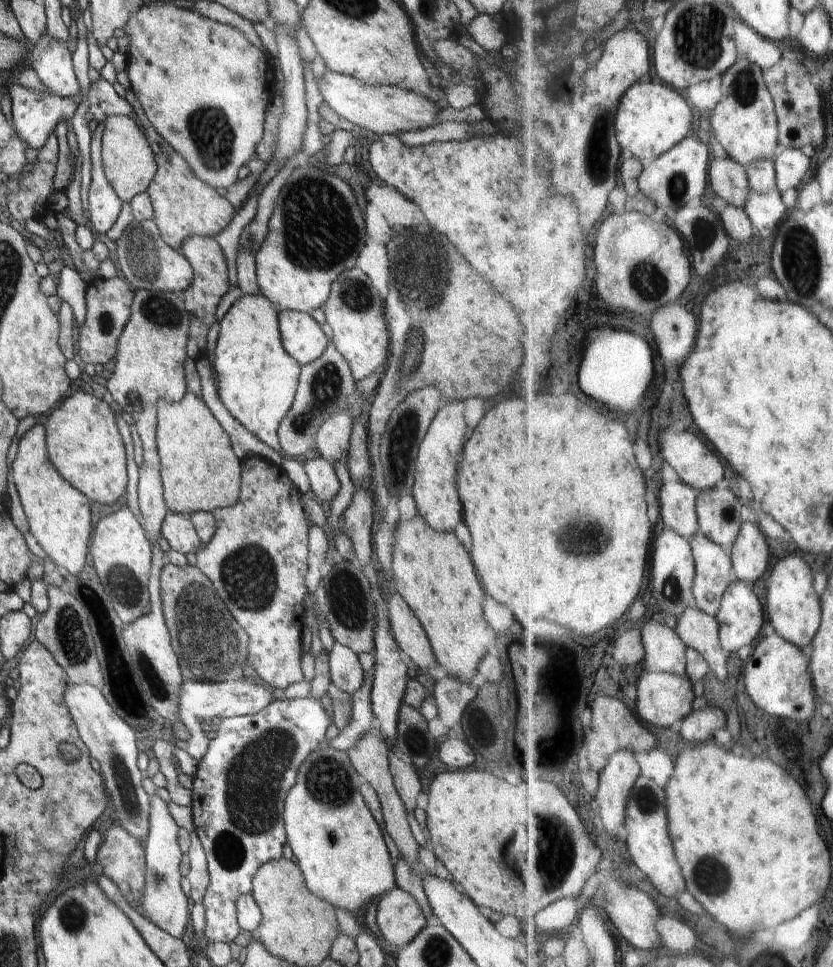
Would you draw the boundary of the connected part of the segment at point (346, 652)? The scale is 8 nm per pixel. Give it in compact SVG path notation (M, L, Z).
M336 642L329 655L332 683L351 696L362 687L365 678L358 655L350 648Z

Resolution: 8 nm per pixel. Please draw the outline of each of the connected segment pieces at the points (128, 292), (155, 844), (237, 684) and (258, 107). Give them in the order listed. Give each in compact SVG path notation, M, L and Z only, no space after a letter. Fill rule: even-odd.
M95 278L87 286L85 295L86 318L82 330L78 334L80 339L75 345L77 359L84 363L108 364L116 355L118 338L128 323L131 316L133 291L130 285L120 278L100 279Z
M151 772L144 774L143 788L150 798L149 832L144 844L145 848L145 890L139 903L142 916L172 937L182 939L188 922L191 920L191 905L188 896L181 890L179 864L183 853L177 842L178 826L167 810L166 803L156 794L157 786L151 780Z
M243 677L242 679L223 681L222 683L212 683L205 681L186 680L182 684L182 689L178 698L179 720L190 731L191 738L188 741L188 754L197 761L206 754L210 740L204 736L200 727L204 718L220 719L225 717L236 717L237 715L252 715L258 713L261 709L269 706L274 698L268 688L264 688L264 682L260 679Z
M172 5L143 6L141 10L130 14L124 31L126 36L130 38L127 57L128 67L126 69L131 83L130 98L139 112L147 118L158 135L162 136L162 139L187 163L198 181L204 182L214 190L220 187L228 189L233 186L239 180L238 172L240 168L247 165L252 155L255 154L256 146L263 138L266 106L276 96L272 60L258 50L256 46L253 46L237 28L205 18L195 10L186 10L186 8L177 8Z

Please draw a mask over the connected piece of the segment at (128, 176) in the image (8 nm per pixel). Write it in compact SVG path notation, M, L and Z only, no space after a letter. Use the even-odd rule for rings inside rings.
M110 116L104 122L101 162L107 182L122 203L130 203L138 194L144 193L157 172L154 154L138 119L128 116Z

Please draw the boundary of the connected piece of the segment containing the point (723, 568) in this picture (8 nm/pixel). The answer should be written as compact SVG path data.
M702 530L691 542L697 562L695 605L714 615L720 612L726 591L733 584L733 553L708 538Z

